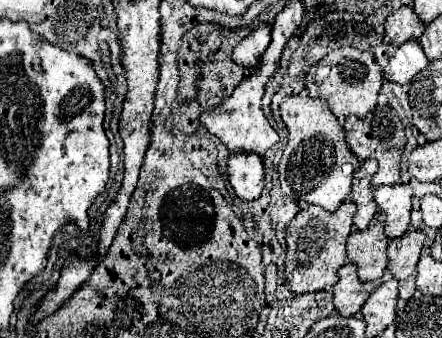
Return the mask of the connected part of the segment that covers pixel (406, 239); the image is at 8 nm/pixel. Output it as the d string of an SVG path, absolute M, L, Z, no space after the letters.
M408 228L404 236L394 238L388 244L388 270L398 278L400 298L412 298L416 290L416 264L420 260L426 234L416 228Z

